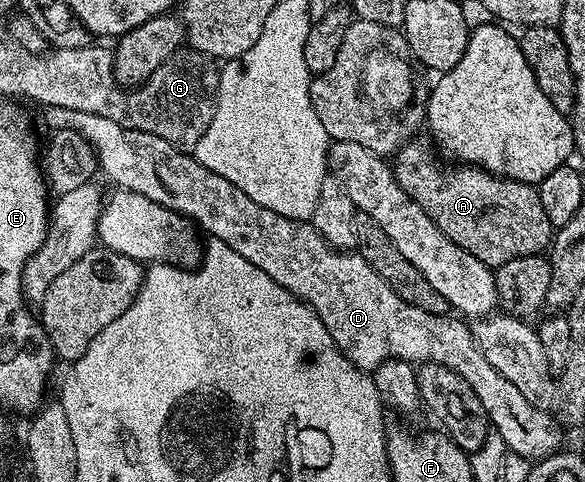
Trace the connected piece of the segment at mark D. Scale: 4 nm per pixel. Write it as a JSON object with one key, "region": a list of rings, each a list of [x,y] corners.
{"region":[[[49,106],[46,107],[45,114],[47,114],[48,124],[51,125],[53,129],[72,130],[73,133],[79,134],[75,136],[78,136],[82,141],[90,144],[92,150],[95,151],[95,161],[101,174],[104,174],[109,181],[116,182],[114,184],[116,187],[137,192],[141,196],[145,196],[149,200],[153,200],[157,204],[169,208],[173,212],[182,214],[184,218],[194,223],[200,231],[208,230],[208,235],[210,235],[211,238],[216,238],[225,244],[229,244],[229,248],[233,248],[233,252],[237,252],[239,258],[249,260],[249,264],[257,264],[257,268],[261,268],[261,272],[265,272],[265,276],[277,280],[277,284],[281,284],[281,288],[285,288],[292,296],[302,300],[304,304],[306,304],[306,306],[308,306],[308,308],[310,308],[311,311],[321,320],[321,324],[325,324],[329,336],[333,336],[333,340],[337,344],[339,351],[341,351],[342,354],[358,368],[358,370],[374,372],[382,362],[389,360],[390,358],[400,358],[401,360],[405,360],[412,364],[422,364],[424,362],[441,364],[445,368],[457,372],[461,376],[461,380],[465,380],[469,384],[469,388],[473,388],[473,392],[477,392],[477,396],[481,400],[481,408],[485,408],[488,423],[493,427],[494,433],[499,434],[501,440],[505,440],[505,444],[509,444],[509,448],[513,448],[513,452],[517,452],[517,456],[521,456],[528,460],[538,460],[541,458],[548,458],[551,454],[556,453],[556,451],[560,449],[560,427],[553,421],[552,415],[542,410],[538,410],[533,404],[529,404],[529,400],[525,400],[525,396],[521,396],[521,391],[519,391],[512,382],[505,380],[505,376],[501,376],[501,372],[497,372],[497,368],[493,368],[493,364],[489,364],[489,360],[485,360],[481,348],[477,348],[475,337],[471,335],[471,326],[468,325],[462,317],[448,316],[447,314],[430,314],[421,308],[413,308],[413,304],[405,304],[405,300],[401,300],[397,296],[397,292],[393,292],[393,288],[389,288],[389,284],[385,284],[385,280],[381,280],[381,276],[377,276],[377,272],[373,272],[371,265],[369,265],[368,262],[359,255],[359,253],[333,249],[333,247],[319,235],[317,228],[312,226],[310,221],[302,222],[296,218],[281,216],[269,208],[261,208],[253,200],[249,200],[249,196],[245,196],[245,192],[241,192],[241,188],[237,188],[237,184],[229,184],[229,180],[225,180],[225,176],[217,176],[217,172],[205,168],[205,164],[201,164],[195,159],[194,153],[188,152],[186,149],[174,146],[173,144],[169,144],[169,140],[161,140],[161,136],[153,136],[149,132],[141,132],[140,130],[130,130],[121,124],[117,124],[117,120],[109,120],[101,112],[90,114],[89,111],[83,109],[87,108],[61,108],[60,106]]]}

